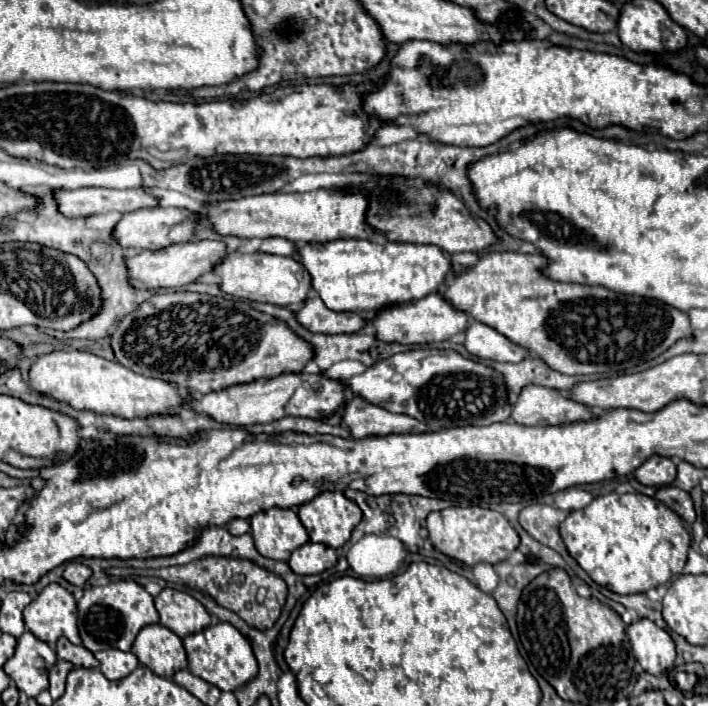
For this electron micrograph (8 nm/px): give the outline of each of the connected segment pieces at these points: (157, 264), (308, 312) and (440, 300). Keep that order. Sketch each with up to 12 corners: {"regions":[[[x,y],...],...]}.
{"regions":[[[198,239],[128,257],[138,289],[182,287],[226,257]],[[316,291],[296,317],[314,333],[356,333],[358,313],[328,309]],[[440,293],[384,309],[380,341],[424,345],[466,331],[470,315]]]}

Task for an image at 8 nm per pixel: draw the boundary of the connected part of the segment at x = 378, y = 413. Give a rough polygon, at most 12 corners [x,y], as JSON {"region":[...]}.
{"region":[[362,397],[344,405],[354,439],[430,431],[410,415],[390,413]]}

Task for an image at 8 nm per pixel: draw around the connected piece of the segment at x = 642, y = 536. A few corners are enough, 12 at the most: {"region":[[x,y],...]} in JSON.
{"region":[[642,493],[596,497],[560,525],[620,595],[680,575],[692,539]]}

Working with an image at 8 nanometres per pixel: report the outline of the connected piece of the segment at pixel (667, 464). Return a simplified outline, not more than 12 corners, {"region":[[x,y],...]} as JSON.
{"region":[[654,455],[636,469],[642,485],[662,487],[676,479],[676,465]]}

